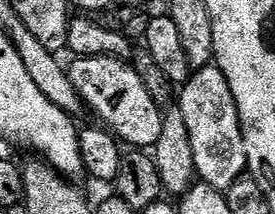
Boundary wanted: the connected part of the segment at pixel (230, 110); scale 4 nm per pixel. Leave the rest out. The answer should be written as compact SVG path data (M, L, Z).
M210 64L200 67L184 83L179 108L187 116L187 126L191 128L191 140L195 144L195 166L198 179L206 185L215 187L216 190L228 192L231 184L239 180L241 174L250 169L251 159L249 145L245 142L245 131L241 124L241 109L237 106L237 97L233 94L233 86L229 83L229 77L221 69L220 65Z

